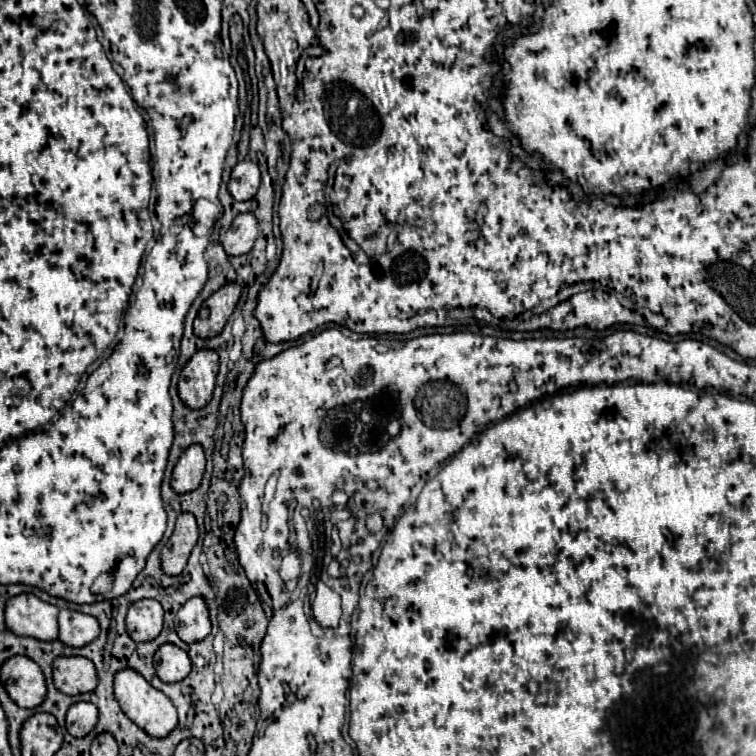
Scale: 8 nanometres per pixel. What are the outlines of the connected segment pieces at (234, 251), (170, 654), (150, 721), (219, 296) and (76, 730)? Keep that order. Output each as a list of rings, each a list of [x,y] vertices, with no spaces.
[[[246,212],[246,214],[238,214],[230,226],[230,230],[224,234],[222,244],[224,250],[230,256],[240,256],[250,252],[250,248],[254,246],[256,238],[260,234],[260,226],[254,214]]]
[[[166,642],[154,654],[154,668],[162,682],[180,682],[188,676],[192,664],[182,648]]]
[[[124,668],[122,672],[114,674],[114,696],[116,696],[122,712],[150,736],[164,738],[178,724],[178,714],[176,714],[174,704],[170,702],[170,698],[164,692],[150,686],[150,682],[146,682],[144,676],[134,672],[132,668]]]
[[[236,282],[222,286],[214,292],[200,308],[194,320],[194,334],[198,338],[212,338],[222,332],[228,318],[232,316],[236,304],[240,300],[240,286]]]
[[[76,702],[68,708],[66,730],[74,738],[84,738],[98,722],[98,708],[90,702]]]

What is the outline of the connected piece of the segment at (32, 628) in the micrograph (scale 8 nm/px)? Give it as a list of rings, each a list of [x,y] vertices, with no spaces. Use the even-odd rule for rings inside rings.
[[[18,594],[6,602],[6,628],[16,636],[30,636],[36,640],[58,638],[58,608],[42,602],[34,594]]]

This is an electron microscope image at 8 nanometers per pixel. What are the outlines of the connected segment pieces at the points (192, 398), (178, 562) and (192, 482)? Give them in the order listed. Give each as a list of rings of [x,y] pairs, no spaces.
[[[198,350],[184,366],[178,380],[178,394],[188,408],[204,408],[212,400],[218,374],[218,354],[214,350]]]
[[[180,514],[176,518],[174,532],[172,532],[170,540],[164,544],[162,554],[160,554],[162,570],[168,576],[178,576],[184,570],[196,540],[198,540],[196,518],[192,514]]]
[[[192,444],[190,448],[186,448],[186,452],[182,452],[182,456],[180,456],[180,460],[178,460],[178,464],[174,466],[174,472],[172,472],[174,492],[186,494],[186,492],[196,490],[200,486],[204,466],[206,466],[206,458],[204,458],[202,446]]]

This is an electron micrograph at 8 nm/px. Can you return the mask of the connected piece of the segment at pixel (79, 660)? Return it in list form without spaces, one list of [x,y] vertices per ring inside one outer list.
[[[62,656],[52,664],[54,686],[64,694],[84,694],[96,688],[98,676],[92,660],[82,656]]]

